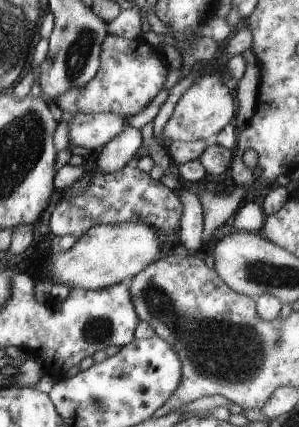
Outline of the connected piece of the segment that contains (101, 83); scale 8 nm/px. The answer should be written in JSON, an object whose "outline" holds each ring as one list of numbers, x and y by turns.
{"outline":[[108,33,100,46,100,64,94,76,82,86,73,86,54,99,54,104,65,116,77,112,109,112,126,118,147,105,162,88,167,69,141,36,127,39]]}

